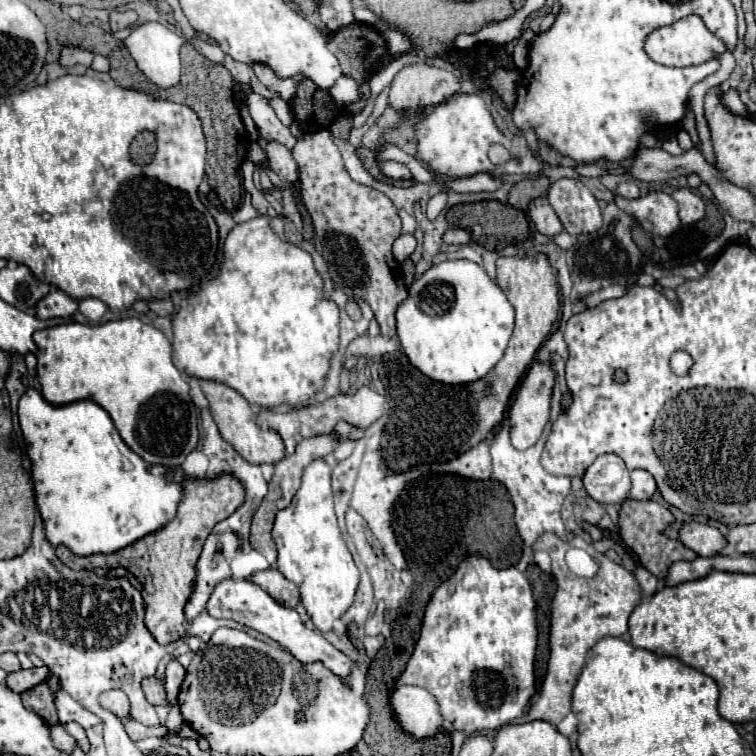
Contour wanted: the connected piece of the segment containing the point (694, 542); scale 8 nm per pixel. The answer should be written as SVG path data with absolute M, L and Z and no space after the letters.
M699 522L683 524L679 530L679 540L687 548L691 548L697 556L705 556L705 558L715 556L725 546L725 538L717 528Z

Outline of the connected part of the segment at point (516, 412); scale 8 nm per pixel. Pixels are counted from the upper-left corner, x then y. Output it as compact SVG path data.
M535 360L515 396L515 402L511 404L509 410L509 424L511 424L511 442L517 450L527 450L531 448L543 434L549 416L551 416L551 396L553 396L553 386L555 386L555 370L551 364L543 364Z

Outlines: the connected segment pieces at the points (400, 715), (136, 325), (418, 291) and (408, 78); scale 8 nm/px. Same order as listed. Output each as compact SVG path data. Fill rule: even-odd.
M399 684L393 690L391 706L403 730L415 738L433 736L443 726L437 702L423 688Z
M121 318L97 326L69 322L37 330L33 334L33 340L39 348L37 378L41 384L41 394L49 404L65 406L79 400L91 400L99 404L113 418L123 442L147 464L179 468L189 452L197 448L197 414L189 396L189 384L183 380L183 374L173 366L171 342L161 330L143 324L137 318Z
M449 260L431 266L409 288L407 300L397 308L397 336L409 358L425 376L443 384L467 384L483 378L503 356L513 334L515 310L503 290L491 280L479 264L471 260Z
M409 64L391 82L389 104L395 110L417 112L459 92L459 78L431 64Z

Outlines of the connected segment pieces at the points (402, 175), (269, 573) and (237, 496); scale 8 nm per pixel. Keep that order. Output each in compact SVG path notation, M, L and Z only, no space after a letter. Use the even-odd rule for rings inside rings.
M379 160L377 164L381 168L381 174L391 180L411 180L411 172L409 172L407 164L399 164L393 160L383 160L383 162Z
M269 568L263 572L255 572L251 578L255 584L259 584L263 590L267 590L275 600L281 600L285 606L295 608L295 604L299 602L299 590L293 582L289 582L279 570ZM289 590L289 598L283 598L283 592Z
M219 474L213 480L209 478L189 478L183 482L183 500L175 520L167 522L161 530L151 532L137 542L121 548L113 554L95 554L95 556L75 556L65 546L57 546L57 558L71 570L93 570L93 568L125 568L143 584L143 602L145 602L145 626L159 644L171 644L187 636L185 630L185 606L191 600L195 578L197 578L197 560L203 550L207 536L213 526L229 518L245 502L245 488L233 474Z

